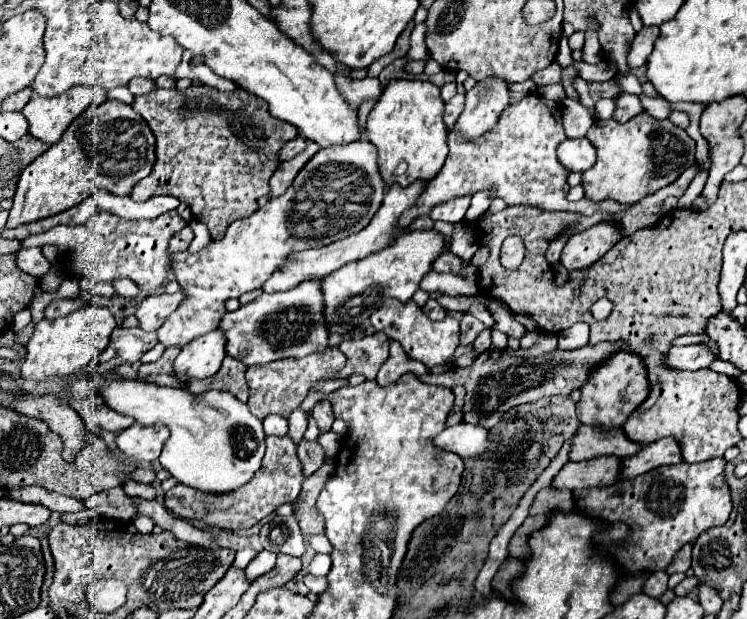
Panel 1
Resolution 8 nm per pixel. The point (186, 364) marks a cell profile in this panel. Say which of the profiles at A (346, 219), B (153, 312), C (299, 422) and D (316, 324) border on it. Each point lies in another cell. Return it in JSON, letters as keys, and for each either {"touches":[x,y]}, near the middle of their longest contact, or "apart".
{"A":{"touches":[199,337]},"B":"apart","C":"apart","D":{"touches":[226,340]}}

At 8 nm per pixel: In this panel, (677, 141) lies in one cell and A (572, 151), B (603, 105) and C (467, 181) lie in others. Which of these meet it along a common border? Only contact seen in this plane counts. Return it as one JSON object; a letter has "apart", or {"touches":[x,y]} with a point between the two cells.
{"A":{"touches":[595,150]},"B":{"touches":[603,119]},"C":{"touches":[608,198]}}

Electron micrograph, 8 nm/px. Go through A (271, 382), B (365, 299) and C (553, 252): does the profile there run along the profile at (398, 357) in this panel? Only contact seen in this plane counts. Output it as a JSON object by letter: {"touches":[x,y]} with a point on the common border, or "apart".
{"A":"apart","B":"apart","C":"apart"}

